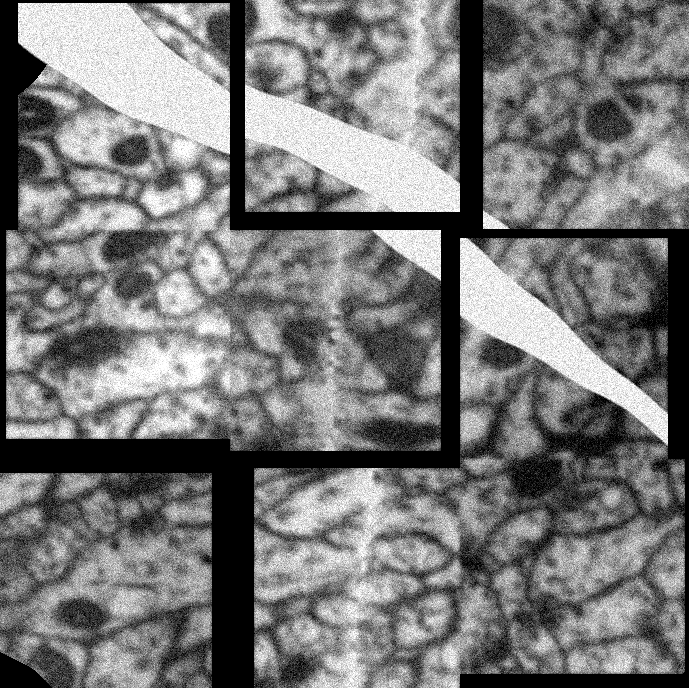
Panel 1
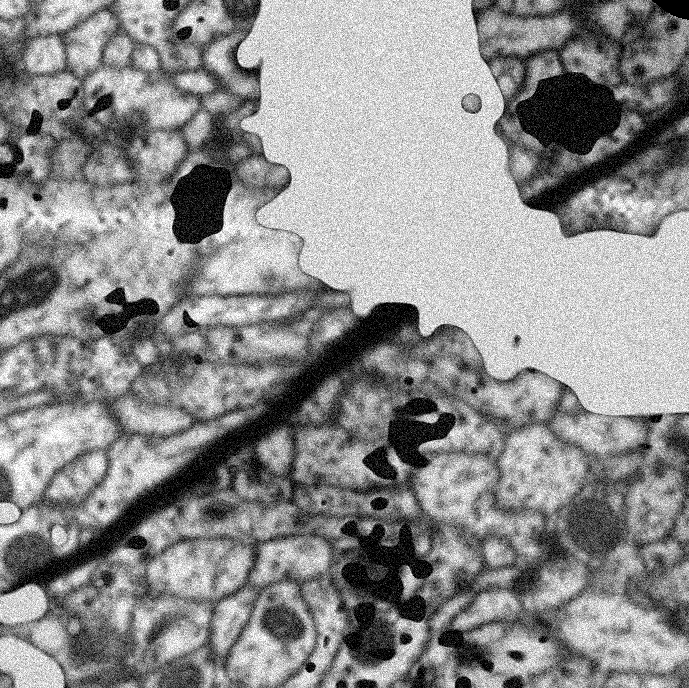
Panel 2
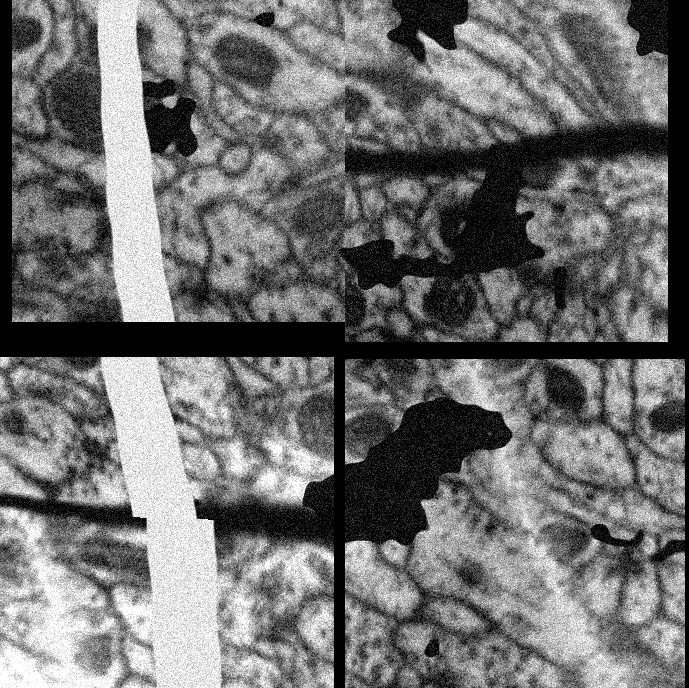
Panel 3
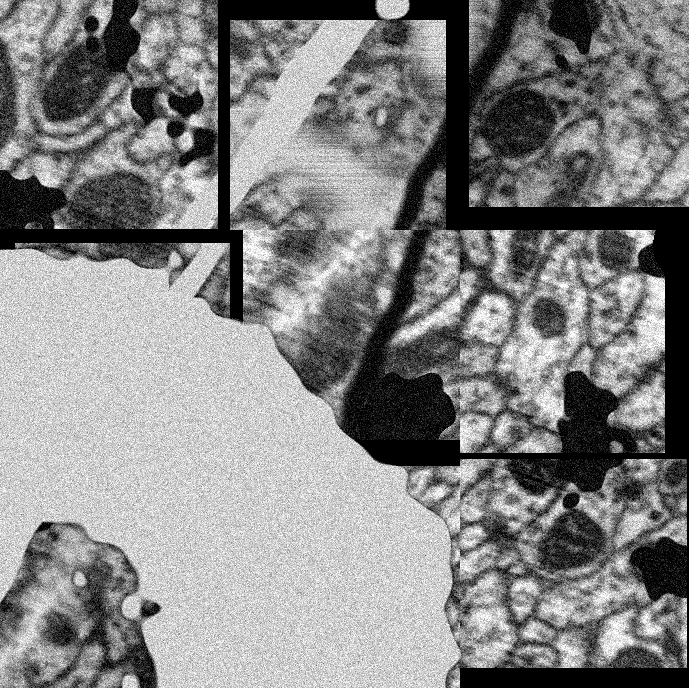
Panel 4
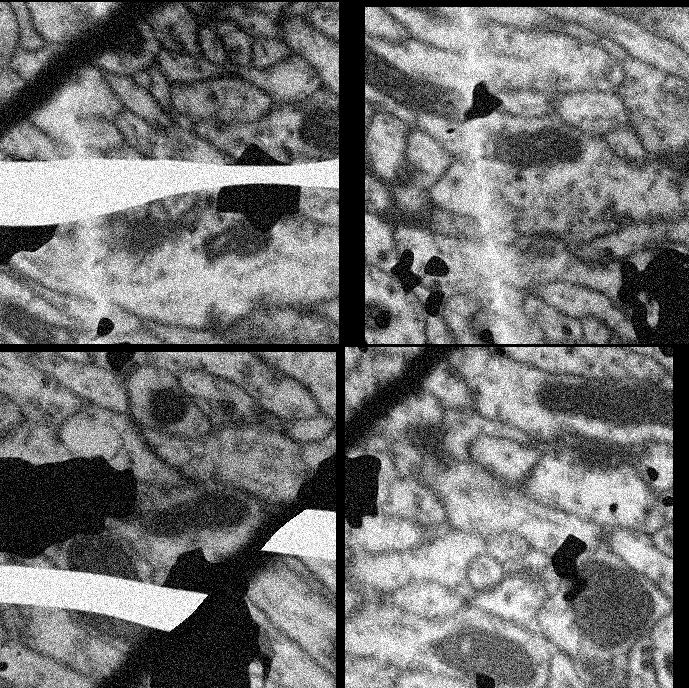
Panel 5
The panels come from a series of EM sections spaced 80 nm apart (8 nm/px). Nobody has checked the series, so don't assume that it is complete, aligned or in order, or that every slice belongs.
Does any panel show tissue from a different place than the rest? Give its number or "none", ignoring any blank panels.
none

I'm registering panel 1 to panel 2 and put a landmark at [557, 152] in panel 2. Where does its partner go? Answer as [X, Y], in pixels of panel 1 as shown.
[605, 438]

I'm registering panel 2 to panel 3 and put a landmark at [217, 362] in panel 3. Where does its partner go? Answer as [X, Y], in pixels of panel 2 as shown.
[532, 406]

